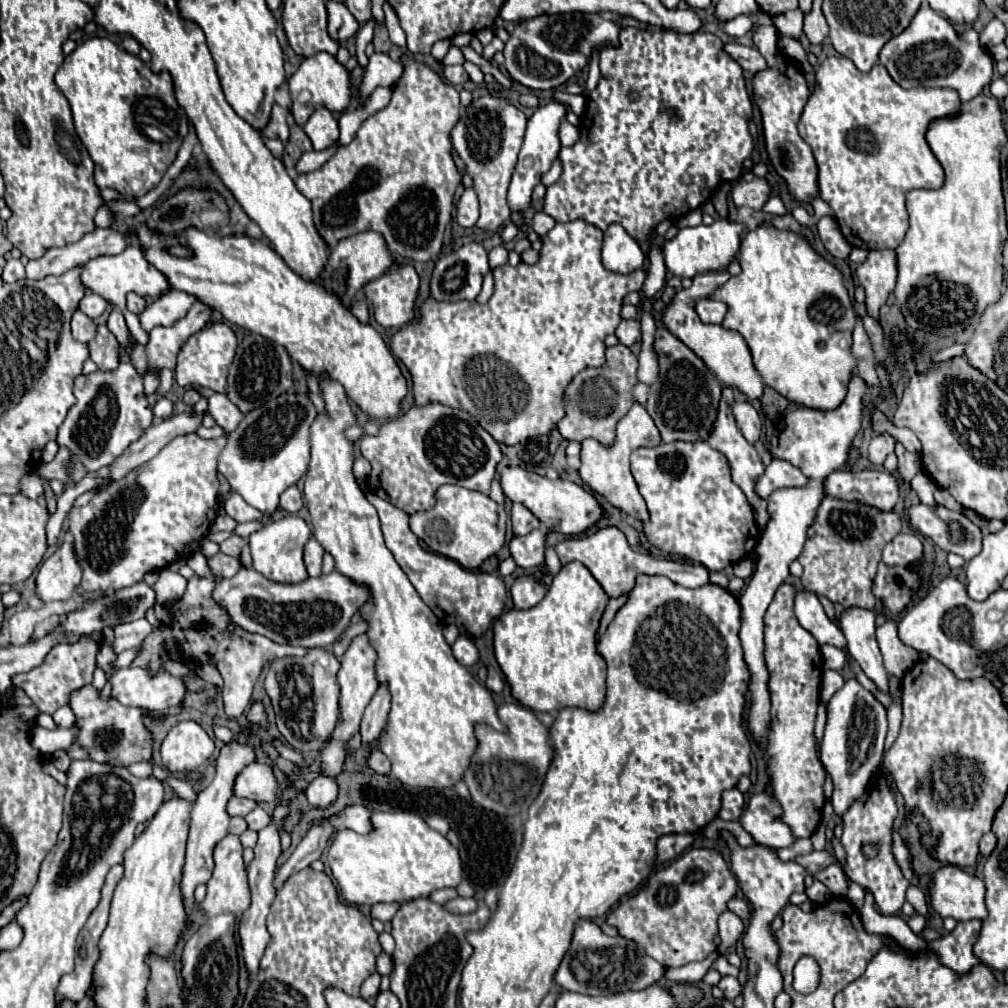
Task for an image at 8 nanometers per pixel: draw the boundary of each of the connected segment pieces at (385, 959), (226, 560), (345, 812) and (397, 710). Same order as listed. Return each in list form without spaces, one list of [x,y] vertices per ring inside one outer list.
[[[381,953],[381,955],[377,957],[377,973],[385,977],[385,975],[391,975],[391,971],[393,971],[393,961],[391,961],[391,957],[385,955],[385,953]]]
[[[223,551],[207,559],[207,563],[211,565],[211,573],[215,573],[215,577],[233,577],[241,569],[241,561],[237,557],[225,555]]]
[[[347,805],[343,807],[341,811],[333,813],[331,817],[321,817],[321,819],[313,819],[311,825],[321,825],[321,823],[331,823],[335,833],[333,837],[343,831],[343,829],[351,829],[351,831],[357,831],[357,833],[369,833],[371,829],[375,829],[371,825],[371,817],[373,817],[373,809],[367,807],[367,805]]]
[[[323,379],[321,381],[321,393],[325,399],[325,409],[331,415],[327,419],[323,413],[317,415],[317,419],[311,425],[311,461],[309,471],[305,479],[303,496],[305,504],[311,513],[313,523],[313,535],[323,545],[325,551],[329,551],[335,559],[335,569],[349,579],[371,587],[371,601],[359,609],[363,619],[369,623],[369,641],[377,649],[377,681],[389,683],[391,687],[391,711],[387,719],[387,729],[379,737],[379,747],[387,755],[387,759],[393,765],[393,775],[403,783],[411,787],[421,789],[451,789],[455,787],[471,763],[471,757],[477,749],[477,737],[475,727],[477,725],[489,725],[497,731],[507,731],[507,727],[497,717],[497,705],[491,697],[491,691],[483,687],[479,681],[473,679],[473,675],[467,671],[467,667],[459,665],[451,653],[451,647],[447,645],[439,619],[431,613],[431,609],[421,601],[415,587],[403,573],[403,569],[393,559],[391,551],[385,547],[381,525],[375,507],[365,499],[361,487],[357,485],[351,465],[353,465],[353,445],[345,437],[345,429],[355,425],[355,415],[349,407],[345,389],[333,381]]]

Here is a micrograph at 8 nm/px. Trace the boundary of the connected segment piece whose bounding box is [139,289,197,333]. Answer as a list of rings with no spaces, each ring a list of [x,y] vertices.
[[[171,289],[167,295],[161,295],[139,316],[142,328],[149,333],[154,326],[171,327],[175,321],[183,319],[197,297],[189,293],[179,293],[179,289]]]

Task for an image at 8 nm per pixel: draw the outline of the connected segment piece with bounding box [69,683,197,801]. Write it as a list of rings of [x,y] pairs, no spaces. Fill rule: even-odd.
[[[91,683],[83,685],[83,689],[75,689],[75,693],[71,693],[69,697],[69,707],[75,713],[75,727],[77,727],[77,739],[73,741],[73,745],[81,747],[87,751],[89,759],[97,761],[97,763],[109,763],[115,767],[127,767],[139,761],[145,761],[153,767],[153,775],[161,781],[167,781],[175,795],[187,799],[187,801],[195,801],[197,793],[193,791],[193,787],[189,783],[183,783],[179,779],[175,779],[167,769],[161,769],[153,763],[153,733],[145,727],[145,713],[139,707],[125,707],[119,705],[119,701],[115,701],[113,697],[109,697],[107,701],[103,701],[101,691],[95,689]]]

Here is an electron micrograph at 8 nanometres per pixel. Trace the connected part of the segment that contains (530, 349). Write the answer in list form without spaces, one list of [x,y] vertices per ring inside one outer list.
[[[571,221],[571,223],[557,223],[545,237],[543,249],[541,249],[541,257],[539,263],[535,265],[525,265],[519,263],[517,267],[511,267],[509,263],[503,267],[493,269],[493,281],[495,281],[495,291],[491,295],[491,299],[485,305],[479,305],[475,301],[455,301],[455,303],[445,303],[445,301],[435,301],[435,299],[427,299],[425,305],[421,307],[421,321],[413,321],[405,327],[401,327],[393,341],[391,341],[391,351],[395,353],[397,359],[403,361],[403,365],[409,369],[411,377],[413,377],[413,393],[415,393],[415,403],[417,405],[425,405],[429,401],[439,401],[443,405],[451,405],[451,407],[459,407],[465,409],[467,413],[471,413],[479,425],[483,429],[487,429],[491,433],[491,437],[497,443],[505,443],[505,445],[517,445],[525,439],[531,437],[539,437],[549,433],[551,429],[555,429],[557,421],[565,415],[563,411],[563,391],[569,385],[569,381],[583,369],[587,367],[601,367],[605,363],[605,337],[609,333],[615,333],[619,321],[621,321],[621,305],[627,293],[631,291],[641,291],[643,289],[643,281],[647,277],[647,273],[643,269],[637,269],[629,275],[619,275],[619,273],[611,273],[609,269],[603,267],[601,261],[601,247],[603,247],[603,231],[595,229],[595,225],[587,225],[587,221]]]

